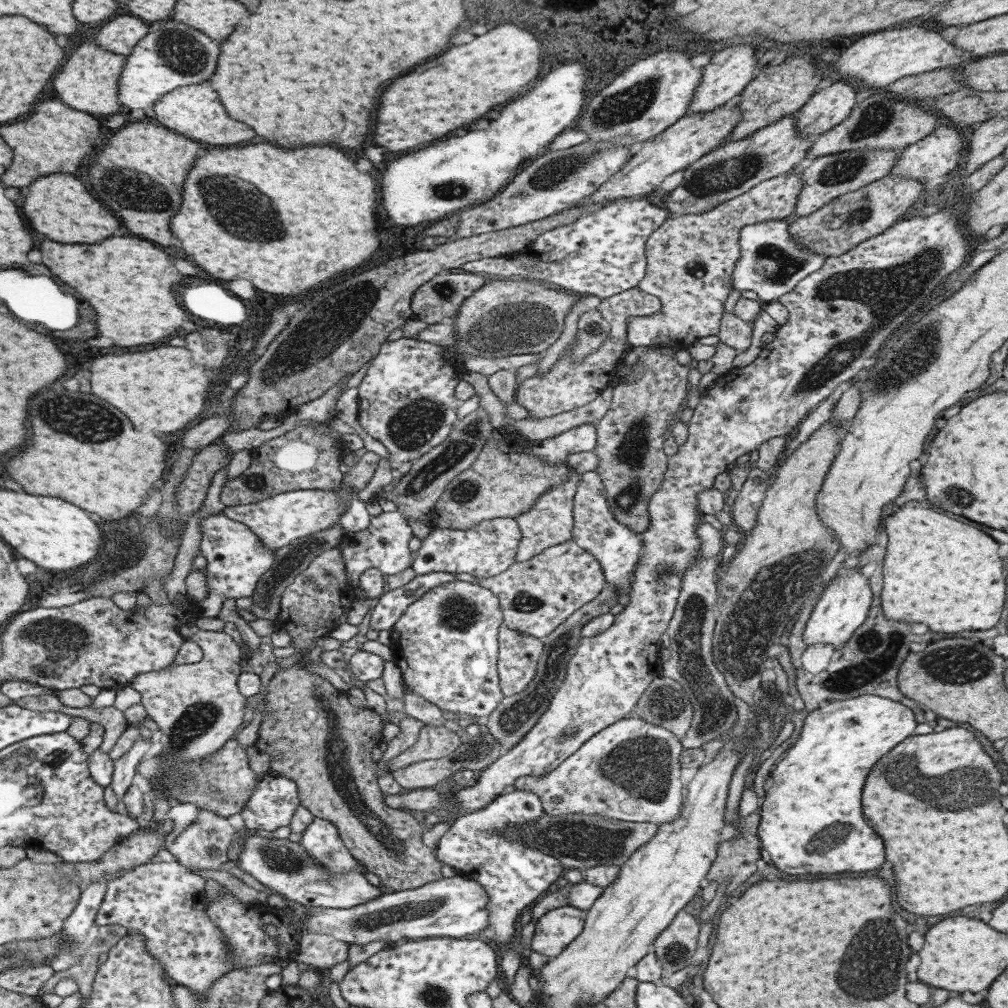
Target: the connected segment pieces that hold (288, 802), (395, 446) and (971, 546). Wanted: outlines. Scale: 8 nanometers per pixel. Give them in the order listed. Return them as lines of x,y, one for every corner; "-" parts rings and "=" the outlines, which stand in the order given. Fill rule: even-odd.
274,771
258,780
256,790
241,813
246,830
265,830
269,834
280,827
290,826
292,816
301,805
296,784
=
401,337
394,342
386,341
372,359
372,364
358,387
358,420
372,438
384,444
390,453
389,460
395,467
403,462
418,460
448,438
453,424
458,422
457,412
462,402
455,395
455,388
462,376
464,372
456,372
456,369
445,361
440,345
417,339
=
915,500
886,512
884,524
888,550
880,604
886,618
920,622
932,632
944,634
988,630
998,624
1006,600
1006,578
996,540
968,524
922,508

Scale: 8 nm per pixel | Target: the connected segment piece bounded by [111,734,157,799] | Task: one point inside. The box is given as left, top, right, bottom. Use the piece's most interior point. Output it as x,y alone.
125,768

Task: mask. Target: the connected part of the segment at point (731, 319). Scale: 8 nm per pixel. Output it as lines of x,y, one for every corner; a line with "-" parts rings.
724,312
717,336
719,342
723,342
744,354
752,342
753,326
751,322
738,318
733,312

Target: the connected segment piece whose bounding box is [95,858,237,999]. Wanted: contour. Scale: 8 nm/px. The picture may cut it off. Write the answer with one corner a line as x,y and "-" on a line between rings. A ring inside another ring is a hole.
166,858
160,863
146,863
129,871
122,878
114,879
106,888
106,896
100,903
95,922
101,927
119,924
127,932
137,932
145,938
147,951
163,966
167,976
176,983
187,986
199,999
205,999
210,985
227,972
237,968
231,960
231,948
221,930
209,919
205,911
205,879
188,872
185,866

